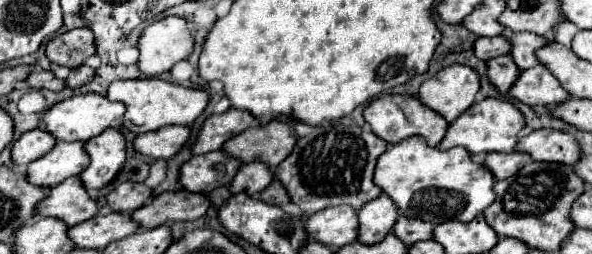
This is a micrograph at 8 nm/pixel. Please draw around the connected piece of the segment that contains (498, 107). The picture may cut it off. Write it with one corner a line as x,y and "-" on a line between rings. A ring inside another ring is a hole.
481,99
477,103
473,103
463,115
459,115
459,119
455,119
455,123
451,123
447,127
447,133
443,137
443,141
439,143
439,149
451,149
451,147
465,147
471,155
475,153
491,153
491,151
513,151
515,143
517,143
517,133
525,127
525,117
521,115
521,111
505,101
505,99

